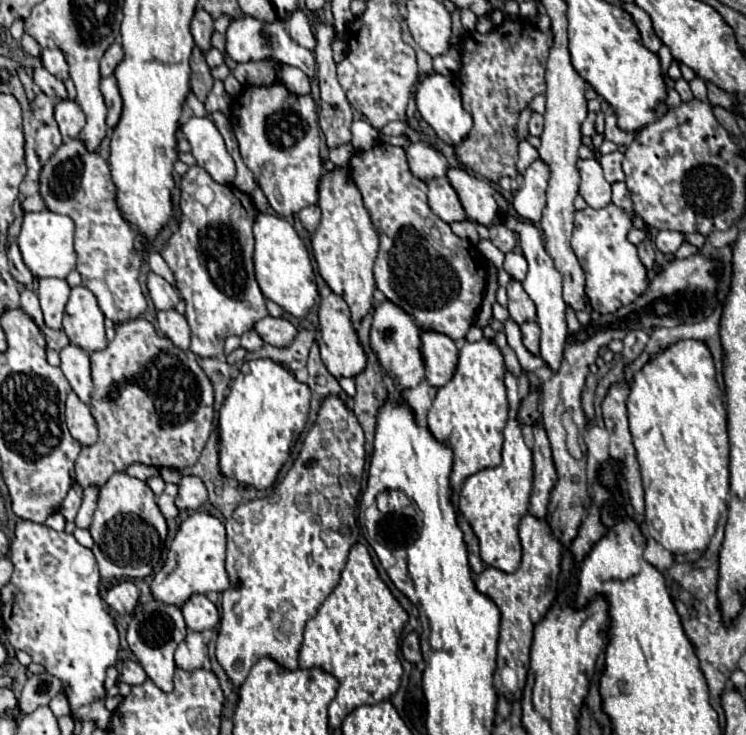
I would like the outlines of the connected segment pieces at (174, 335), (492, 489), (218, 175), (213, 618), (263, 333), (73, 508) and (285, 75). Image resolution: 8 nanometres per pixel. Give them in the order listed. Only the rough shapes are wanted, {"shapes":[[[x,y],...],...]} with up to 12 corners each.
{"shapes":[[[176,310],[158,312],[160,330],[184,352],[190,328]],[[518,378],[502,464],[470,476],[458,508],[484,566],[516,572],[532,452],[518,426]],[[190,116],[182,132],[196,164],[232,184],[236,164],[210,118]],[[202,594],[192,596],[182,614],[194,632],[214,630],[220,616]],[[266,316],[254,330],[266,344],[286,348],[296,328],[284,318]],[[72,484],[62,500],[60,514],[74,520],[82,504],[82,488]],[[282,66],[282,84],[292,94],[308,94],[310,80],[294,66]]]}

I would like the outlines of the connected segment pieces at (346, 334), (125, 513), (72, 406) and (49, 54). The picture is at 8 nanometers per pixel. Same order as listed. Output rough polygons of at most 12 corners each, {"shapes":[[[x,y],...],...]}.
{"shapes":[[[320,300],[320,354],[336,378],[362,372],[366,354],[348,304]],[[114,474],[88,532],[100,580],[146,578],[168,530],[148,484]],[[74,392],[66,400],[66,426],[82,446],[98,438],[90,408]],[[42,50],[42,64],[58,80],[68,78],[60,50]]]}

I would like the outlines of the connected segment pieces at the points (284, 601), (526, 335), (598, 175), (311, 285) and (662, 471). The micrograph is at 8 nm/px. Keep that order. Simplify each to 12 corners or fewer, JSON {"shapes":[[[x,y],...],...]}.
{"shapes":[[[338,396],[274,494],[226,520],[216,660],[298,668],[360,536]],[[536,322],[520,326],[522,344],[534,356],[540,356],[538,338],[540,330]],[[596,158],[578,160],[580,196],[590,208],[612,200]],[[276,214],[254,224],[262,294],[304,318],[316,276],[294,226]],[[704,342],[632,380],[644,534],[704,554],[728,420]]]}

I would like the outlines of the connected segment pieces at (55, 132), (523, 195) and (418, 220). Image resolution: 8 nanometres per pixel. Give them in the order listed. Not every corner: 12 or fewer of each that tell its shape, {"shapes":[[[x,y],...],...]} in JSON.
{"shapes":[[[56,124],[38,126],[36,154],[42,164],[62,144]],[[538,158],[522,174],[514,210],[534,224],[546,206],[550,168]],[[400,146],[350,160],[376,288],[462,340],[486,264],[430,210]]]}

